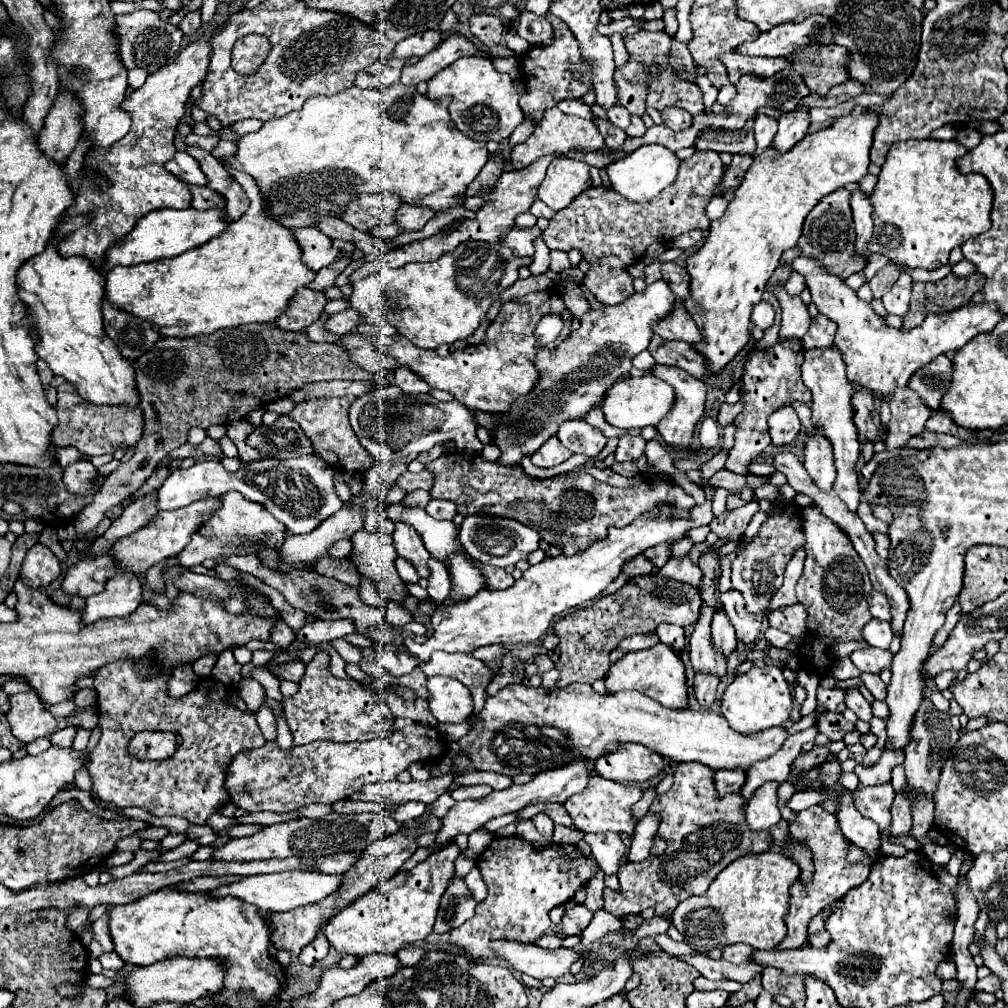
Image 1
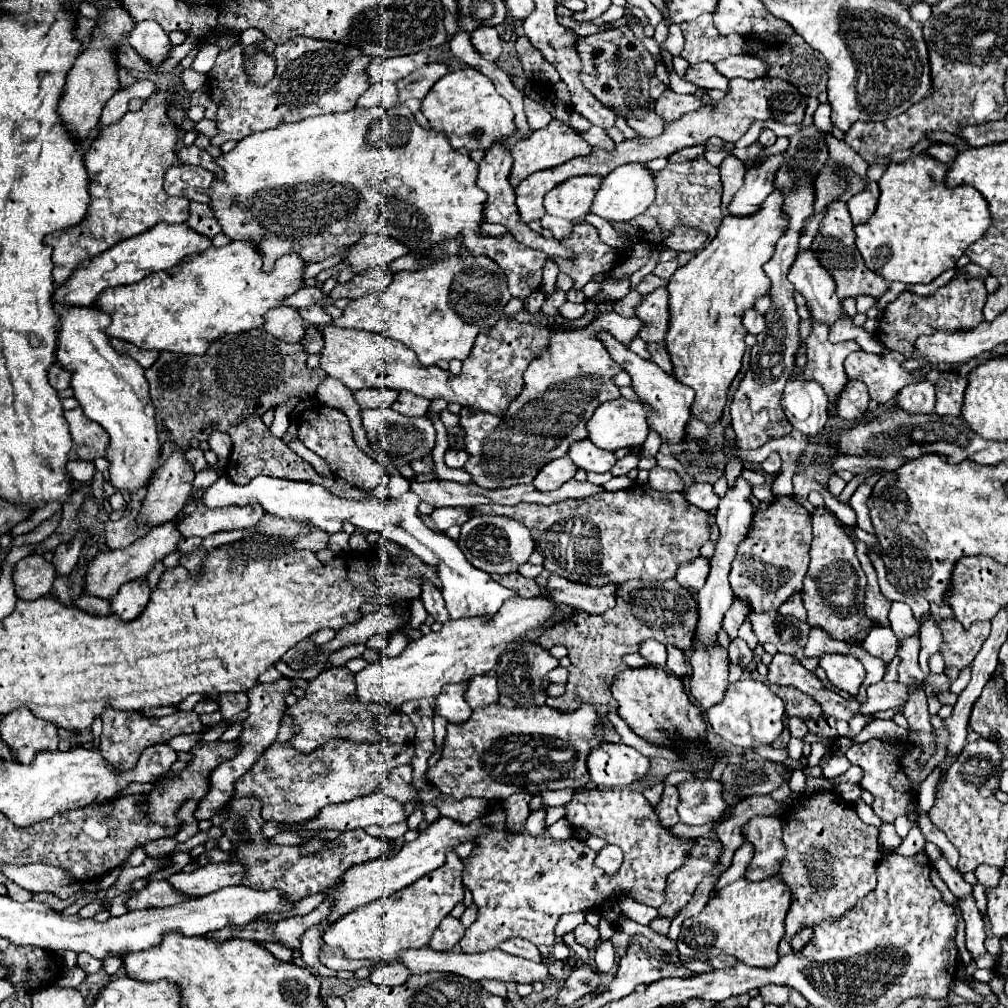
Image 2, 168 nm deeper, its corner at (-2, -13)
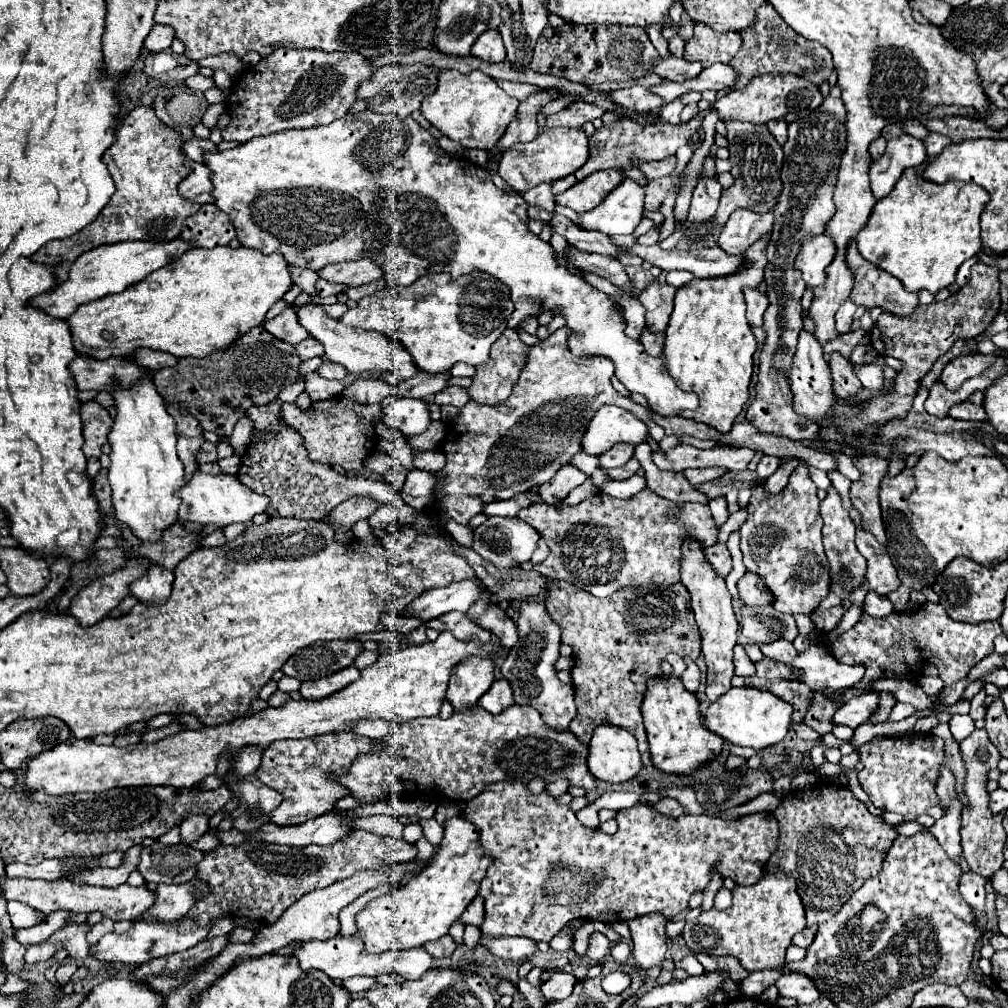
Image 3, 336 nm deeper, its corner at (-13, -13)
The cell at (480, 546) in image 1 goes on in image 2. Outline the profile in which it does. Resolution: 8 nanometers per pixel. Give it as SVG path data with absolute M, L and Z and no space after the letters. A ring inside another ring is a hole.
M476 515L462 525L462 533L458 537L458 547L462 549L464 557L478 569L490 575L506 575L516 571L534 551L534 539L528 527L510 517L498 515Z

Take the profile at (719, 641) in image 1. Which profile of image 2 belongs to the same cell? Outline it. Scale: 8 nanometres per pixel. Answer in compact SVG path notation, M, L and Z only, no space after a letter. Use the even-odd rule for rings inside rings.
M734 599L734 603L730 605L730 609L726 611L724 615L724 621L722 621L722 627L728 631L728 635L734 639L736 633L738 633L738 627L744 623L746 615L750 613L750 607L742 601L742 599Z

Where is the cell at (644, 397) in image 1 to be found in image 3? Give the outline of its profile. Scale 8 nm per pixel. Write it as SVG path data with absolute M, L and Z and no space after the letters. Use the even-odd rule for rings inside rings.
M603 405L595 413L593 421L589 421L583 451L591 455L601 455L601 451L611 449L615 443L629 443L629 445L645 443L647 435L649 435L647 425L633 413L617 405Z

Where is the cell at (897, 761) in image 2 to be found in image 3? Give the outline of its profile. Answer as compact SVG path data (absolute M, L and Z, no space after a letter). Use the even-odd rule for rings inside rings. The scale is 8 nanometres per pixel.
M903 735L903 737L875 737L873 741L865 743L859 747L861 753L861 763L865 765L863 771L859 771L859 783L863 791L869 795L871 803L875 807L883 807L885 811L893 811L903 815L907 821L915 821L919 815L931 815L931 817L941 817L943 809L937 805L937 795L935 795L935 783L937 783L937 773L939 765L945 755L945 741L933 735Z

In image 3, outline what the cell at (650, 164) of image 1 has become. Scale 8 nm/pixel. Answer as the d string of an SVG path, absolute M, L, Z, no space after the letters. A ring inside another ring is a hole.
M625 177L595 209L581 215L577 225L607 235L629 235L643 219L645 187Z

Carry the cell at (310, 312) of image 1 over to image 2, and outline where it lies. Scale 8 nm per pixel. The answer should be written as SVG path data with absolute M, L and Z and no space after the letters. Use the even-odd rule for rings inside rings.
M276 307L264 315L264 331L286 341L298 343L306 333L306 323L294 307Z

